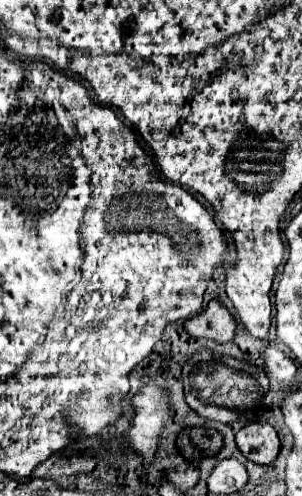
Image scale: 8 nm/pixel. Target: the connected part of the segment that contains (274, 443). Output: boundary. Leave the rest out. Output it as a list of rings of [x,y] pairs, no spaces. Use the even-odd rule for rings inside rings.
[[[250,423],[242,427],[236,433],[236,445],[246,459],[260,465],[272,463],[280,451],[280,439],[268,423]]]

